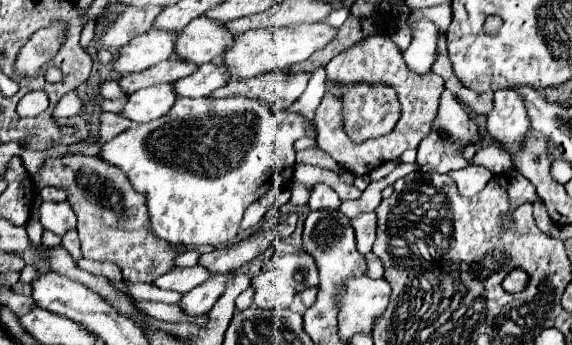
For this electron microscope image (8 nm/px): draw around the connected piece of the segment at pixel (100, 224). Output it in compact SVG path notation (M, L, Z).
M76 152L60 158L46 158L32 180L36 192L44 186L56 186L68 194L68 202L78 216L78 234L84 258L118 264L124 282L154 282L158 276L174 270L172 262L180 250L174 250L174 246L164 240L154 240L154 236L146 232L146 200L130 188L130 182L122 172L110 168L110 164L102 164L98 156Z

